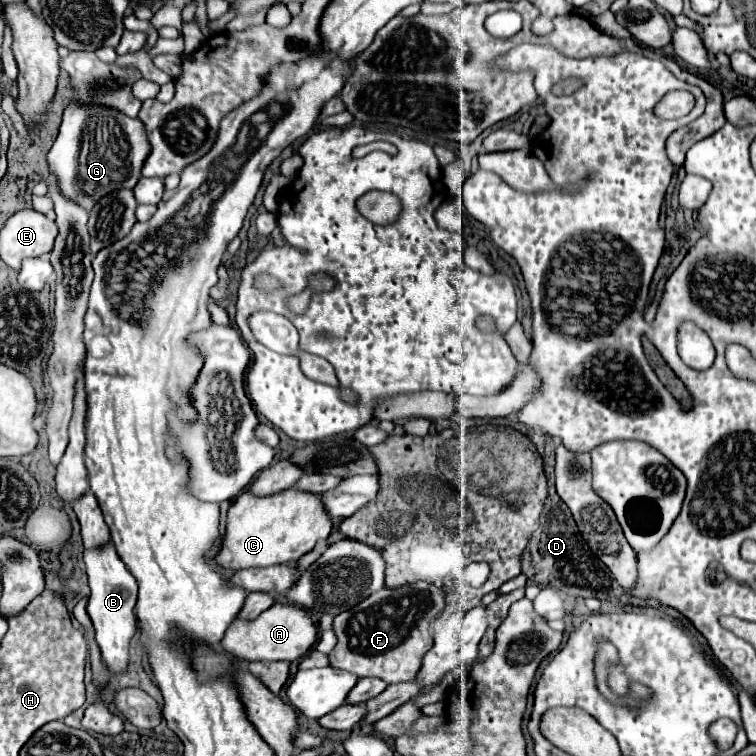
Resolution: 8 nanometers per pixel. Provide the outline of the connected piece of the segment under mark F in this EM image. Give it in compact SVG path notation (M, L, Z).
M416 581L394 589L382 587L380 591L374 591L356 607L334 619L338 645L330 653L330 665L360 677L380 677L390 685L416 677L422 667L422 657L434 645L430 625L442 615L444 607L444 589L428 581Z

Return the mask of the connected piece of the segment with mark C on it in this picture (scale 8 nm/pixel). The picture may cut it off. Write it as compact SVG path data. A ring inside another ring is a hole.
M290 487L268 497L256 497L254 493L242 491L228 511L226 537L216 561L226 569L270 567L298 561L312 551L320 539L328 539L330 531L332 519L322 497L316 493Z

